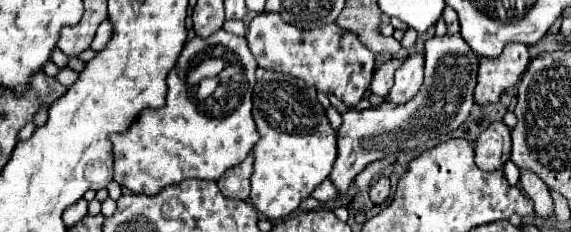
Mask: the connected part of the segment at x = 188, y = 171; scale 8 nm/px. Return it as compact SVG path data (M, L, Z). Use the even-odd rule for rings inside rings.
M219 30L219 32L215 32L215 34L209 36L209 38L199 38L199 36L195 36L193 40L189 40L189 42L185 44L185 48L183 48L183 52L181 52L181 56L179 56L175 68L171 70L171 82L169 82L169 86L167 86L167 88L169 88L169 90L167 90L167 104L165 104L163 108L159 108L159 110L145 110L145 112L137 118L139 122L135 122L135 126L131 126L125 134L115 134L115 136L111 136L113 154L115 154L115 180L117 180L121 186L127 186L131 192L149 194L149 196L151 196L151 194L159 194L159 190L163 190L165 186L177 184L177 182L181 182L181 180L185 180L185 178L219 180L229 168L233 168L233 166L237 166L239 162L243 162L243 160L247 158L249 150L251 150L251 148L255 146L255 142L259 140L259 132L257 132L255 122L253 122L253 105L251 99L253 86L255 86L255 68L257 67L257 62L255 62L253 54L251 54L251 50L249 50L249 46L247 46L247 40L245 40L245 38L239 38L239 36L233 36L233 34L225 32L225 30ZM209 60L223 60L225 66L221 68L221 72L227 70L227 68L233 68L233 86L219 86L219 102L207 102L207 100L199 100L199 98L197 98L197 96L199 96L199 86L201 86L201 82L207 78L205 72L203 72L203 64L209 62Z

